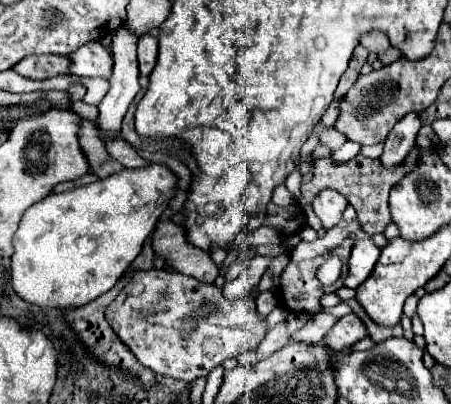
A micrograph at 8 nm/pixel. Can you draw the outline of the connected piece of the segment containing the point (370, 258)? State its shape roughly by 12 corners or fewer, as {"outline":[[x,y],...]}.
{"outline":[[360,236],[348,260],[346,288],[358,288],[378,262],[380,250]]}

